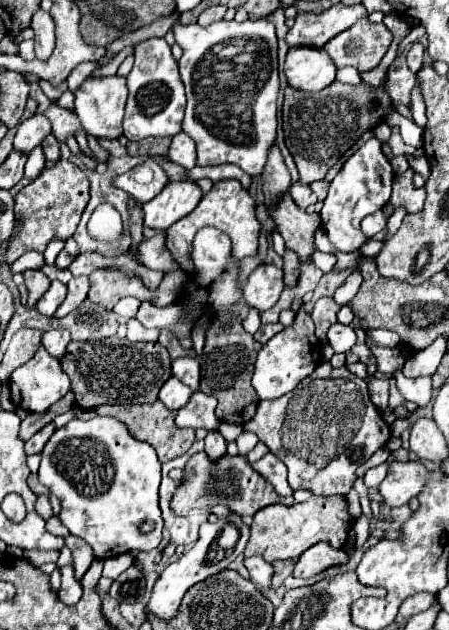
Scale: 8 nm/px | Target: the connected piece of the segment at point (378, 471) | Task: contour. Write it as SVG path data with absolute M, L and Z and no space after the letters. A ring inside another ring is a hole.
M383 463L383 465L377 465L377 467L369 469L369 471L365 473L365 477L363 477L365 485L367 485L367 487L377 487L377 485L385 479L385 475L387 475L387 467L389 467L389 463Z

